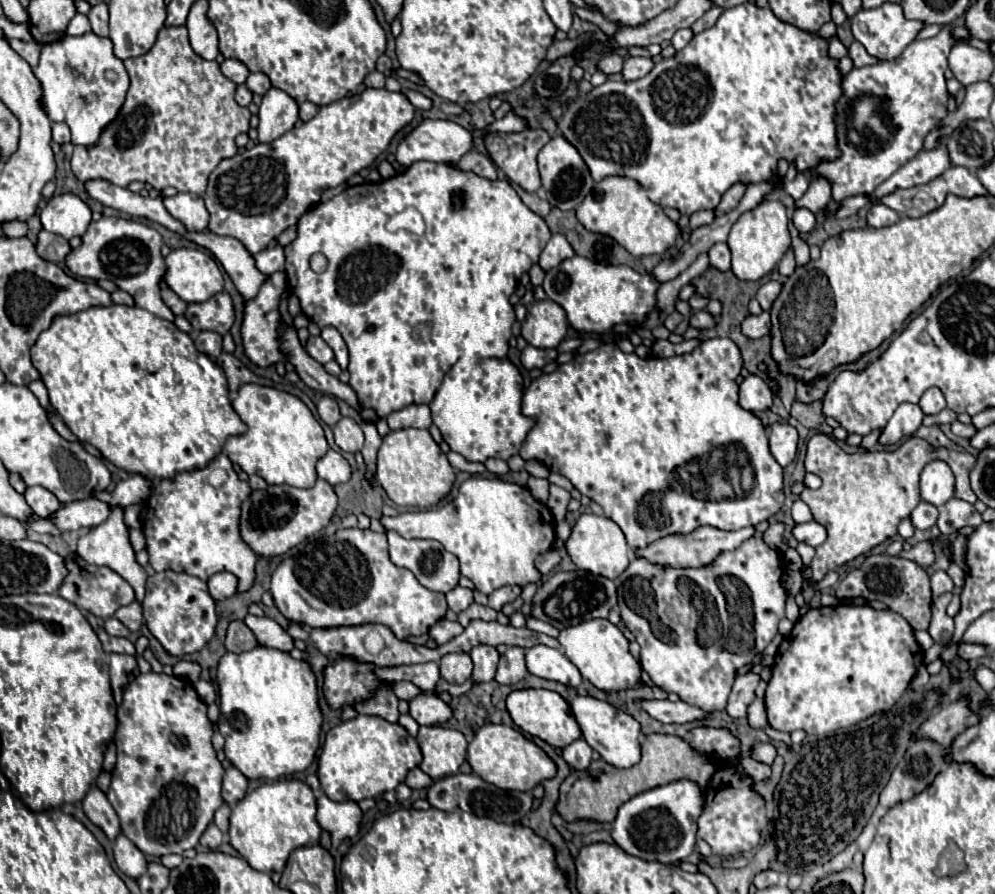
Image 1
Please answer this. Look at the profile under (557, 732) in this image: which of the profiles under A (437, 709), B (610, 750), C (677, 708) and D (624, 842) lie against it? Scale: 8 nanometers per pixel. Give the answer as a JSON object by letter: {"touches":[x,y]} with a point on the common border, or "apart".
{"A":"apart","B":{"touches":[575,719]},"C":"apart","D":"apart"}

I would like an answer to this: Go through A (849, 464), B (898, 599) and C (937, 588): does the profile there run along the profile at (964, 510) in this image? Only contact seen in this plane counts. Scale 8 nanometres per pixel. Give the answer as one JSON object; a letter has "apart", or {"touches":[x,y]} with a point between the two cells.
{"A":{"touches":[963,500]},"B":"apart","C":"apart"}

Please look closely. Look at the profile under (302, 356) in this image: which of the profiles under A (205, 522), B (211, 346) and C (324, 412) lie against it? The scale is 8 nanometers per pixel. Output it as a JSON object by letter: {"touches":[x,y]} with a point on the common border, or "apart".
{"A":"apart","B":"apart","C":{"touches":[329,395]}}

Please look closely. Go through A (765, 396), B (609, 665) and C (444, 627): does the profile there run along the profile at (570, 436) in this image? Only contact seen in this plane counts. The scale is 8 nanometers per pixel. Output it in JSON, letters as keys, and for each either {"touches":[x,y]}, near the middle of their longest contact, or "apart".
{"A":{"touches":[742,406]},"B":"apart","C":"apart"}

